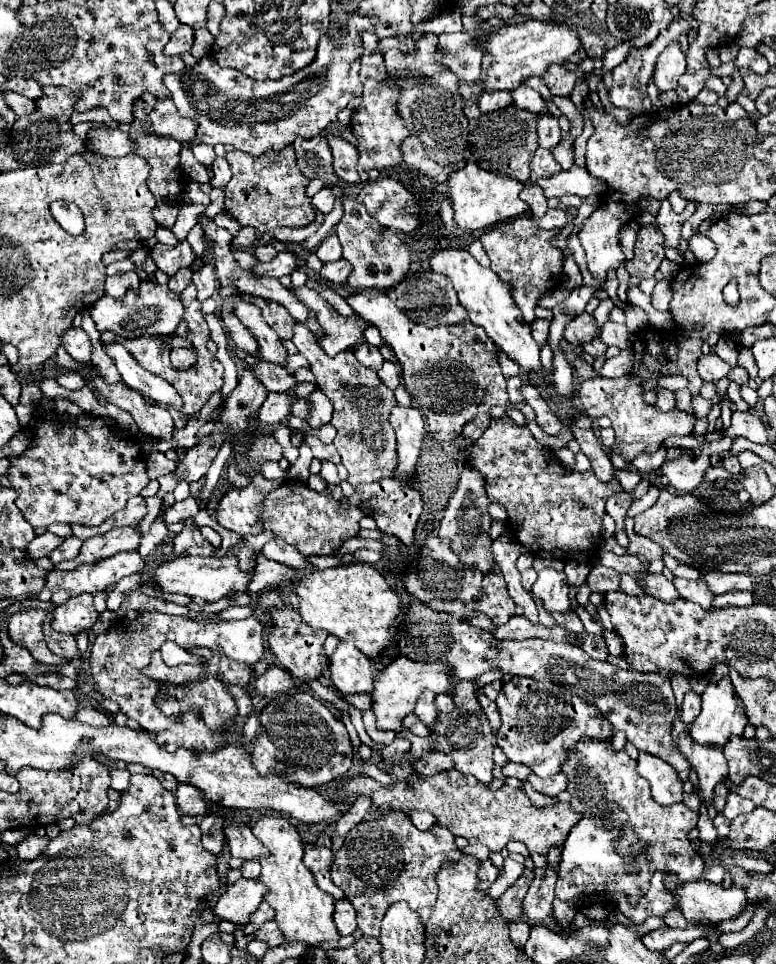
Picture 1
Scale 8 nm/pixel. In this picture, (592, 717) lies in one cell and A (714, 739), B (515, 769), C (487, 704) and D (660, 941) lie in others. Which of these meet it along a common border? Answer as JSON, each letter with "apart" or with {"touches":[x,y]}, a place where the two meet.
{"A":"apart","B":{"touches":[522,764]},"C":{"touches":[499,715]},"D":"apart"}

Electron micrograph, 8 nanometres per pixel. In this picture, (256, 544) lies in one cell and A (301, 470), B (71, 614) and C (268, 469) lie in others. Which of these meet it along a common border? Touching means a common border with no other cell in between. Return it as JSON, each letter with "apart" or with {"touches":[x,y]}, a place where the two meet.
{"A":"apart","B":"apart","C":"apart"}

